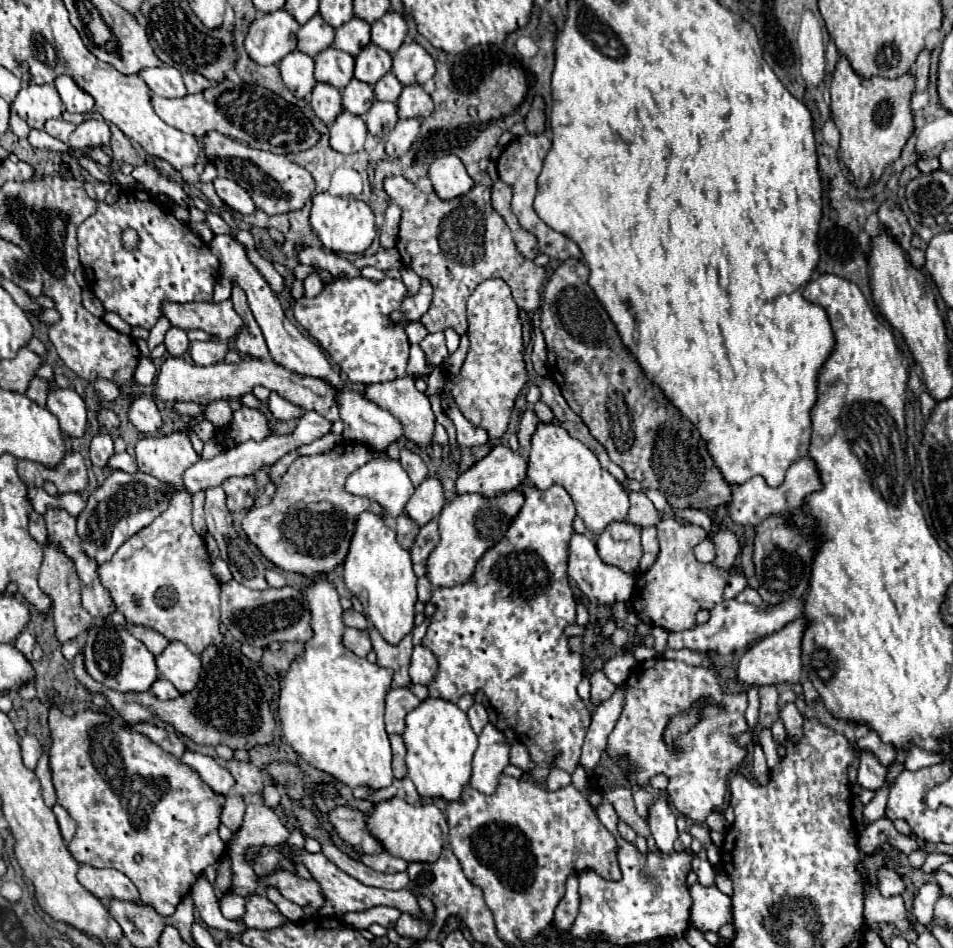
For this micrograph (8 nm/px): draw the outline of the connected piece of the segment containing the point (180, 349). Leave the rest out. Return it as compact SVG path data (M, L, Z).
M170 328L170 330L166 332L164 344L166 344L166 350L168 350L172 356L182 356L182 354L188 350L188 346L190 346L186 332L180 330L180 328Z

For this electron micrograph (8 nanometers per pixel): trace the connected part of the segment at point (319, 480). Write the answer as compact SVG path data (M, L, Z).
M346 440L326 454L300 456L280 478L270 504L254 506L246 512L242 518L244 534L274 566L286 572L298 572L304 576L322 572L330 574L348 554L358 514L384 512L380 504L344 490L346 478L356 470L356 464L366 464L372 456L374 452L364 444L352 444Z

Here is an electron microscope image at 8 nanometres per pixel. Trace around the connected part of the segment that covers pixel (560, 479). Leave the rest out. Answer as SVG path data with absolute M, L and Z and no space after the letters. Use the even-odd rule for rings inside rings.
M538 422L528 454L528 478L540 490L552 484L566 488L572 496L578 516L584 520L586 528L598 536L610 522L626 520L628 516L628 492L618 484L618 480L600 466L598 458L576 438L572 438L562 426L552 422Z

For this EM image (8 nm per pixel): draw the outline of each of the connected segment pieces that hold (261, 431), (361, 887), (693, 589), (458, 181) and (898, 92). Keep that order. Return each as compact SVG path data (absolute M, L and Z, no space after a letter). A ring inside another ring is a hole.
M242 408L238 412L234 412L232 422L222 428L216 430L216 438L220 438L220 444L224 450L234 448L236 444L248 442L248 440L264 440L270 434L268 428L268 420L260 410L250 410L250 408Z
M302 850L300 854L294 856L300 864L304 864L308 868L308 872L312 874L312 878L320 884L320 888L324 890L324 896L326 896L326 904L324 908L320 910L320 914L324 916L344 916L346 912L362 912L362 910L368 910L372 906L394 906L398 908L400 912L408 912L416 918L426 918L422 914L422 910L418 908L418 902L414 898L414 894L410 890L384 890L384 888L372 888L372 886L366 886L366 884L360 884L360 880L348 876L344 870L336 868L336 864L332 864L322 852L316 852L316 854L310 854L306 850Z
M662 518L658 524L660 552L656 562L648 572L636 578L632 592L632 608L636 616L651 627L666 628L669 632L680 632L694 626L696 614L700 609L708 611L714 604L722 602L728 572L712 564L702 564L694 558L694 546L702 542L708 534L690 522L678 522L676 518Z
M454 154L436 158L430 164L428 176L430 176L432 184L434 184L434 192L442 200L458 198L458 196L466 194L474 186L474 180L466 174L466 168L464 168L462 160L458 156L454 156Z
M840 56L830 80L830 112L840 130L840 154L858 188L876 184L882 172L894 164L902 146L914 132L910 98L914 92L914 76L904 74L896 80L874 76L870 80L858 76L850 62Z

